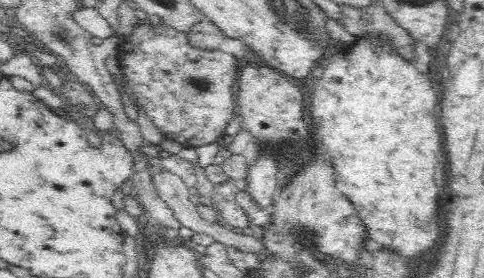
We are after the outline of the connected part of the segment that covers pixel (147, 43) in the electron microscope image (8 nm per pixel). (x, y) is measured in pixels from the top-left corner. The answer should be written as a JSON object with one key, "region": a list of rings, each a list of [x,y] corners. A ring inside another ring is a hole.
{"region":[[[138,24],[134,26],[132,34],[130,34],[130,40],[127,43],[122,43],[119,52],[120,59],[120,68],[122,68],[121,75],[125,85],[132,92],[132,97],[134,102],[142,106],[142,110],[146,112],[146,116],[158,126],[160,130],[169,138],[174,141],[181,143],[184,147],[191,146],[201,146],[214,143],[219,140],[221,136],[224,135],[224,129],[228,126],[230,120],[235,116],[235,100],[236,100],[236,81],[237,76],[240,76],[240,68],[236,68],[237,58],[234,58],[234,55],[229,54],[228,52],[223,52],[220,48],[216,49],[203,49],[192,45],[187,38],[187,32],[175,29],[174,27],[164,24]]]}

